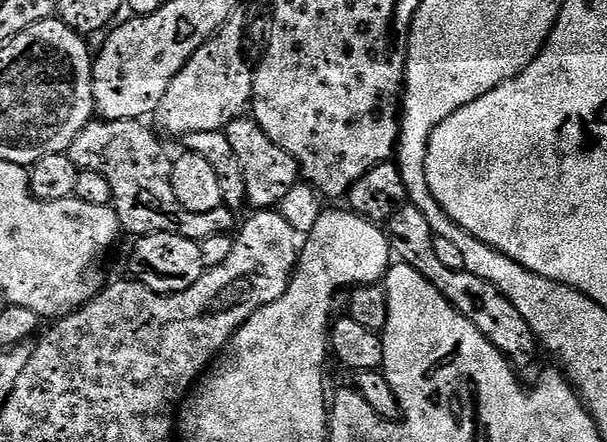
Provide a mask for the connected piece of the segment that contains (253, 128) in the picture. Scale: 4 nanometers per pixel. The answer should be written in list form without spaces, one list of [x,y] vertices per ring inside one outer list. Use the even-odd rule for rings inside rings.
[[[241,118],[230,122],[227,126],[230,146],[234,146],[234,154],[238,154],[238,162],[242,162],[242,172],[246,178],[248,190],[247,203],[256,210],[272,210],[281,200],[290,194],[290,190],[301,183],[300,163],[270,140],[262,126],[252,118]]]

